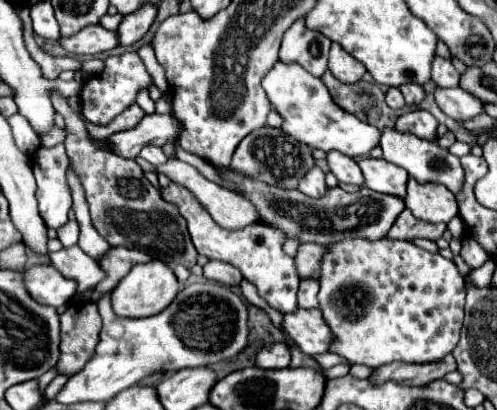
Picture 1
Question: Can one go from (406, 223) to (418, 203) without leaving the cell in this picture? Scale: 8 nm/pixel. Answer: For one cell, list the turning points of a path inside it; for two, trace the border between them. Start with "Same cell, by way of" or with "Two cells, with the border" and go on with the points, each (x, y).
Two cells, with the border (406, 208), (409, 208), (411, 210), (411, 213), (413, 213), (413, 215), (417, 217), (417, 219), (428, 221), (432, 224), (447, 224)

